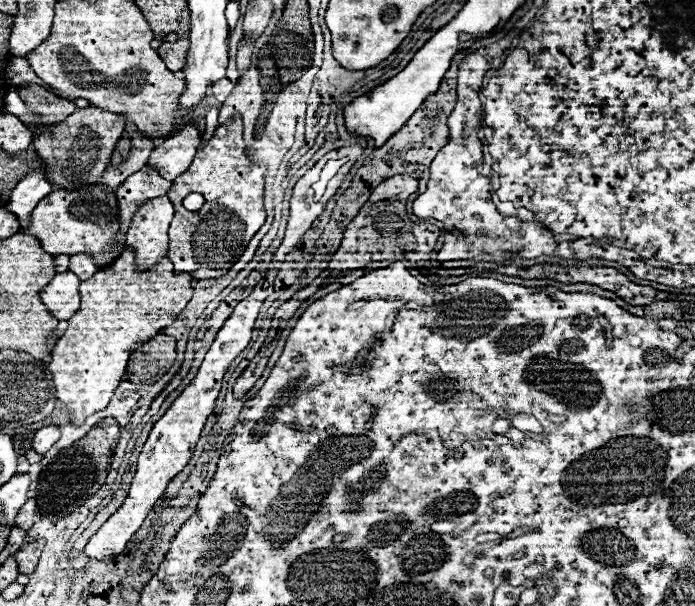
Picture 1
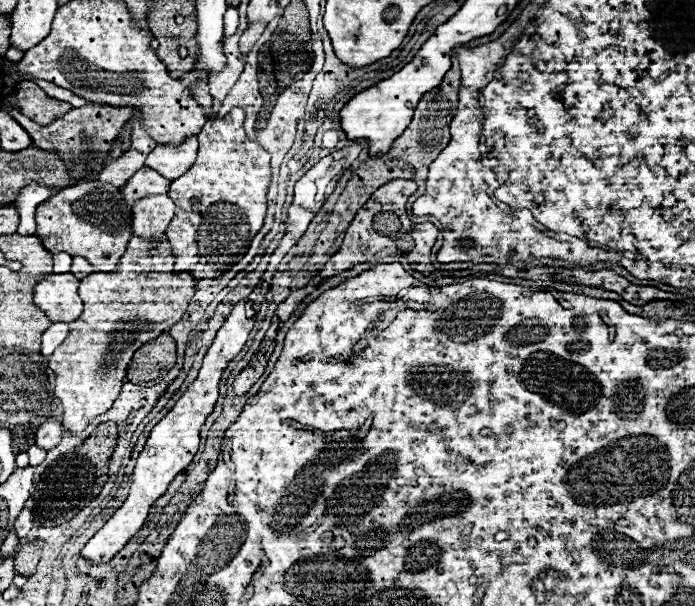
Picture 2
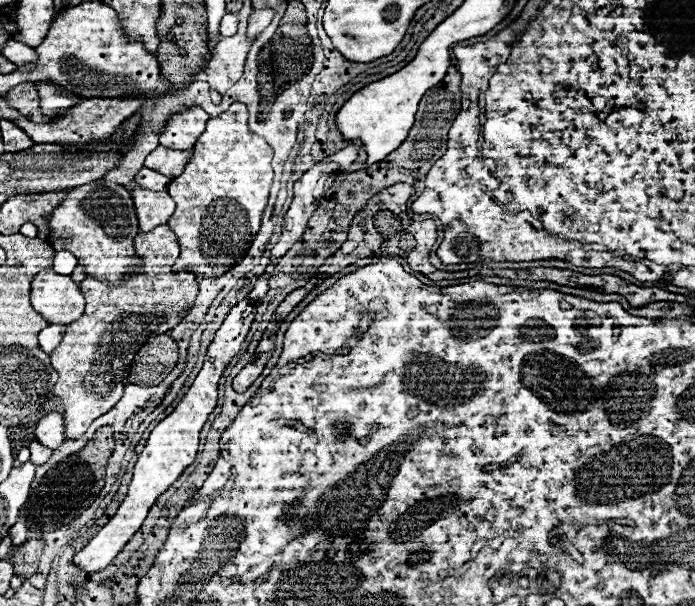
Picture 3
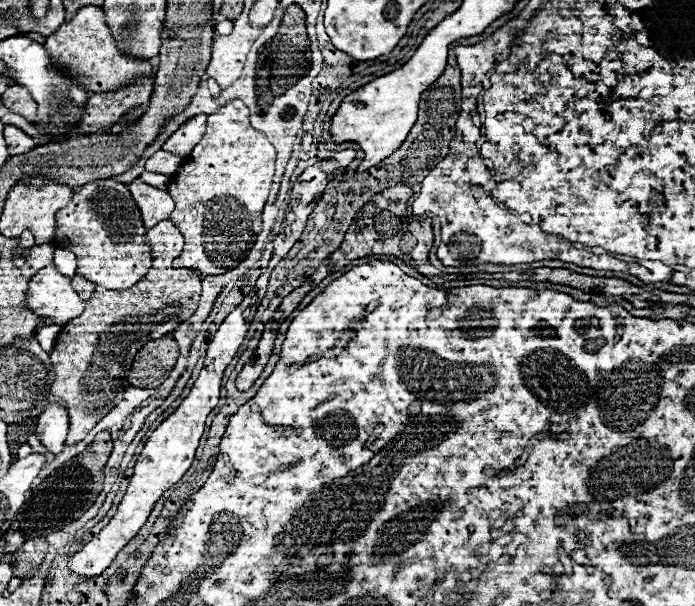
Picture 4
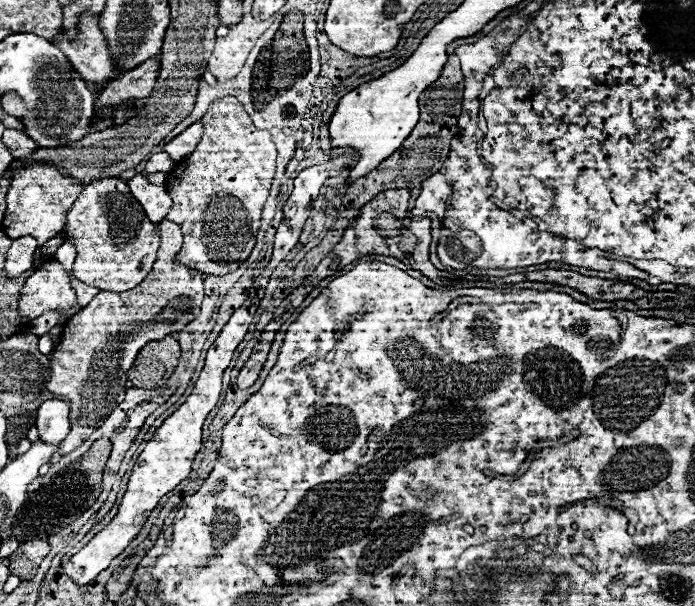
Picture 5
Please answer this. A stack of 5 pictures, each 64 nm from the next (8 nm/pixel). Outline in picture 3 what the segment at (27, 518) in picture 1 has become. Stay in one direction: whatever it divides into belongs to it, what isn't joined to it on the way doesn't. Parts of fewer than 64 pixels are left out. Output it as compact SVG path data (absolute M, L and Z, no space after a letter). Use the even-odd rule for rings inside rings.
M18 518L18 522L16 522L16 524L12 526L12 530L10 530L10 536L12 536L14 546L20 546L20 544L26 540L26 534L28 534L26 518Z

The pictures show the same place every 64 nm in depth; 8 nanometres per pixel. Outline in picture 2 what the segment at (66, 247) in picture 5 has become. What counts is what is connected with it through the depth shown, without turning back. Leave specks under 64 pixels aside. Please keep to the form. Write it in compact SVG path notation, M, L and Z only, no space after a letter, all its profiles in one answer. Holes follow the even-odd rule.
M66 252L54 254L54 274L66 274L70 272L70 264L72 264L72 256Z

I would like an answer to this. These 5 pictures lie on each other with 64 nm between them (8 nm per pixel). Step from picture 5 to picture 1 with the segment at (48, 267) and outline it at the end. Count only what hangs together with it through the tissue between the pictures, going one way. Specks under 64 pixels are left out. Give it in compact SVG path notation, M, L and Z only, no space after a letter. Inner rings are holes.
M72 272L56 274L50 284L40 292L42 302L46 308L58 318L58 320L68 320L72 314L76 314L80 306L80 278Z

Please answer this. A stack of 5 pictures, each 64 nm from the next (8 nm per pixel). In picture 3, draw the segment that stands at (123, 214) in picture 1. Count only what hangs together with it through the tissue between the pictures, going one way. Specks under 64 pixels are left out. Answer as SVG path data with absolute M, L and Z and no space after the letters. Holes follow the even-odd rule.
M142 168L134 178L134 184L144 186L144 190L164 190L166 192L168 182L170 182L170 178L162 176L160 172L154 172L150 168Z

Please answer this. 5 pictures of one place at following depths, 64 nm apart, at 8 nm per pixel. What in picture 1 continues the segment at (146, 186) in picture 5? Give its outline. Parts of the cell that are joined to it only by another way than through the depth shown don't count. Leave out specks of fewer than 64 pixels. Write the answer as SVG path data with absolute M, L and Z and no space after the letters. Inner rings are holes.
M168 196L154 198L138 208L126 232L126 246L134 250L138 272L150 272L168 254L168 226L172 216L174 206Z

